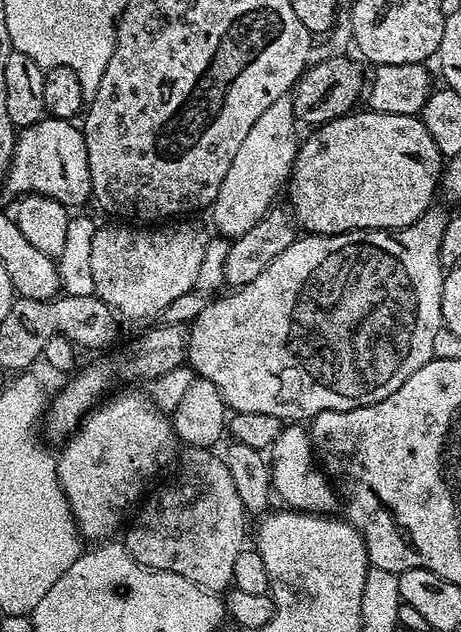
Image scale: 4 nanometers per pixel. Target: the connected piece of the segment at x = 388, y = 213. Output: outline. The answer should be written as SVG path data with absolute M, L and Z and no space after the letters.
M364 112L346 113L345 116L336 117L334 121L328 121L325 125L318 125L310 132L313 134L306 141L304 138L300 142L297 158L293 163L293 172L289 174L287 193L289 189L290 203L288 202L288 204L291 206L294 222L306 234L332 237L334 233L350 233L353 229L402 229L411 223L415 223L415 219L422 217L434 204L433 196L438 196L443 158L439 147L435 147L435 139L431 139L431 135L427 131L427 127L421 122L420 116Z

